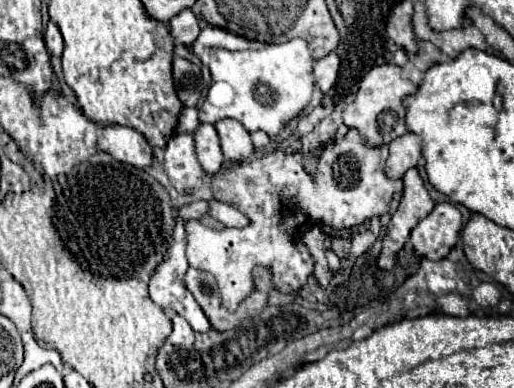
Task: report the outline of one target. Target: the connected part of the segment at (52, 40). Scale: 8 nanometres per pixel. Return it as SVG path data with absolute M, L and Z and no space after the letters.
M50 21L48 27L46 27L46 33L44 33L44 41L46 41L46 49L50 51L52 57L60 57L62 55L62 35L60 35L60 29Z

